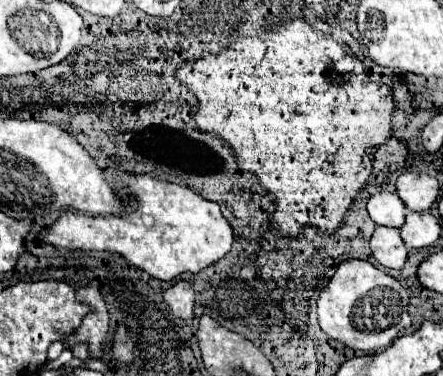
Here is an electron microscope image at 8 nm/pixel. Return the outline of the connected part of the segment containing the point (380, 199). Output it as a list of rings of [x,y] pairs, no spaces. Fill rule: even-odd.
[[[377,193],[367,201],[369,217],[375,225],[385,227],[401,227],[407,215],[407,207],[397,199],[397,193]]]

